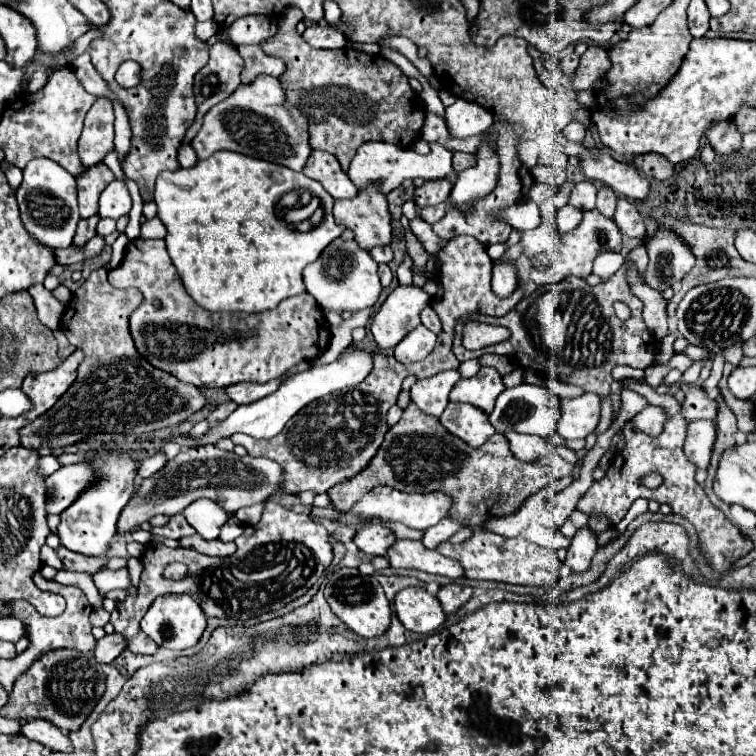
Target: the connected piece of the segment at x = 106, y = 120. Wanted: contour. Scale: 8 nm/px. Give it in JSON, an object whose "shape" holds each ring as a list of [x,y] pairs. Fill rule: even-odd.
{"shape":[[[97,96],[87,112],[85,130],[79,138],[79,158],[83,166],[99,164],[103,156],[113,150],[113,120],[113,102],[105,96]]]}

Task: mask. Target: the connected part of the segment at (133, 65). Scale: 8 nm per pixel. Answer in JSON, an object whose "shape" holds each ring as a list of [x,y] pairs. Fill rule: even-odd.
{"shape":[[[135,61],[123,62],[117,71],[122,71],[122,78],[117,77],[118,83],[130,83],[130,88],[139,84],[139,74],[141,74],[141,67]]]}

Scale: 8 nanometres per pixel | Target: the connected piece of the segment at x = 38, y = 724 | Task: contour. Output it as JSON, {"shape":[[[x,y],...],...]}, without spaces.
{"shape":[[[47,720],[25,722],[21,726],[21,734],[27,736],[29,740],[35,740],[35,742],[43,744],[45,748],[49,748],[53,752],[71,752],[73,750],[67,734],[63,734],[57,726],[53,726]]]}

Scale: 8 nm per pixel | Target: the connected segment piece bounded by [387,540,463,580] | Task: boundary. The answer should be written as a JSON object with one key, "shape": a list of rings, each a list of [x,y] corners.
{"shape":[[[397,540],[387,550],[387,560],[393,568],[417,568],[453,580],[463,576],[463,568],[459,562],[441,556],[437,550],[425,548],[421,540]]]}

